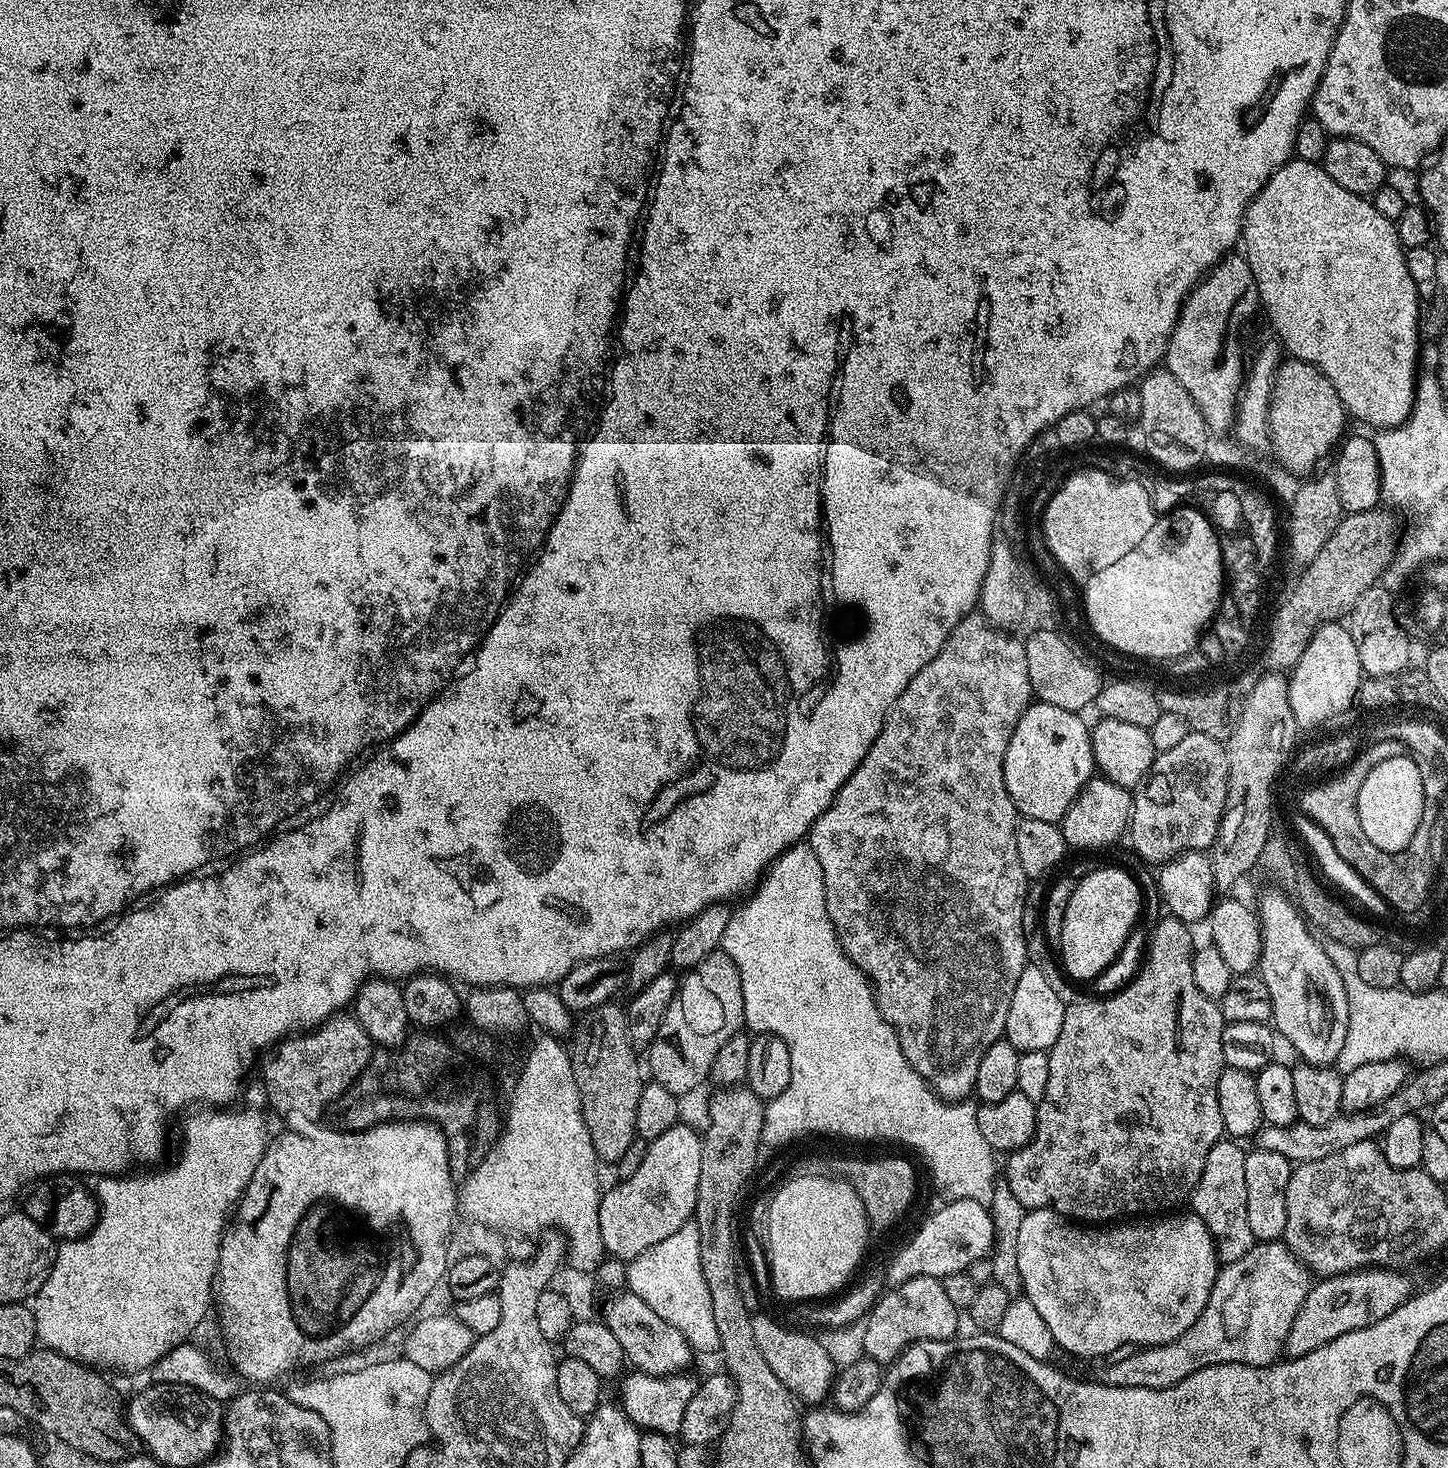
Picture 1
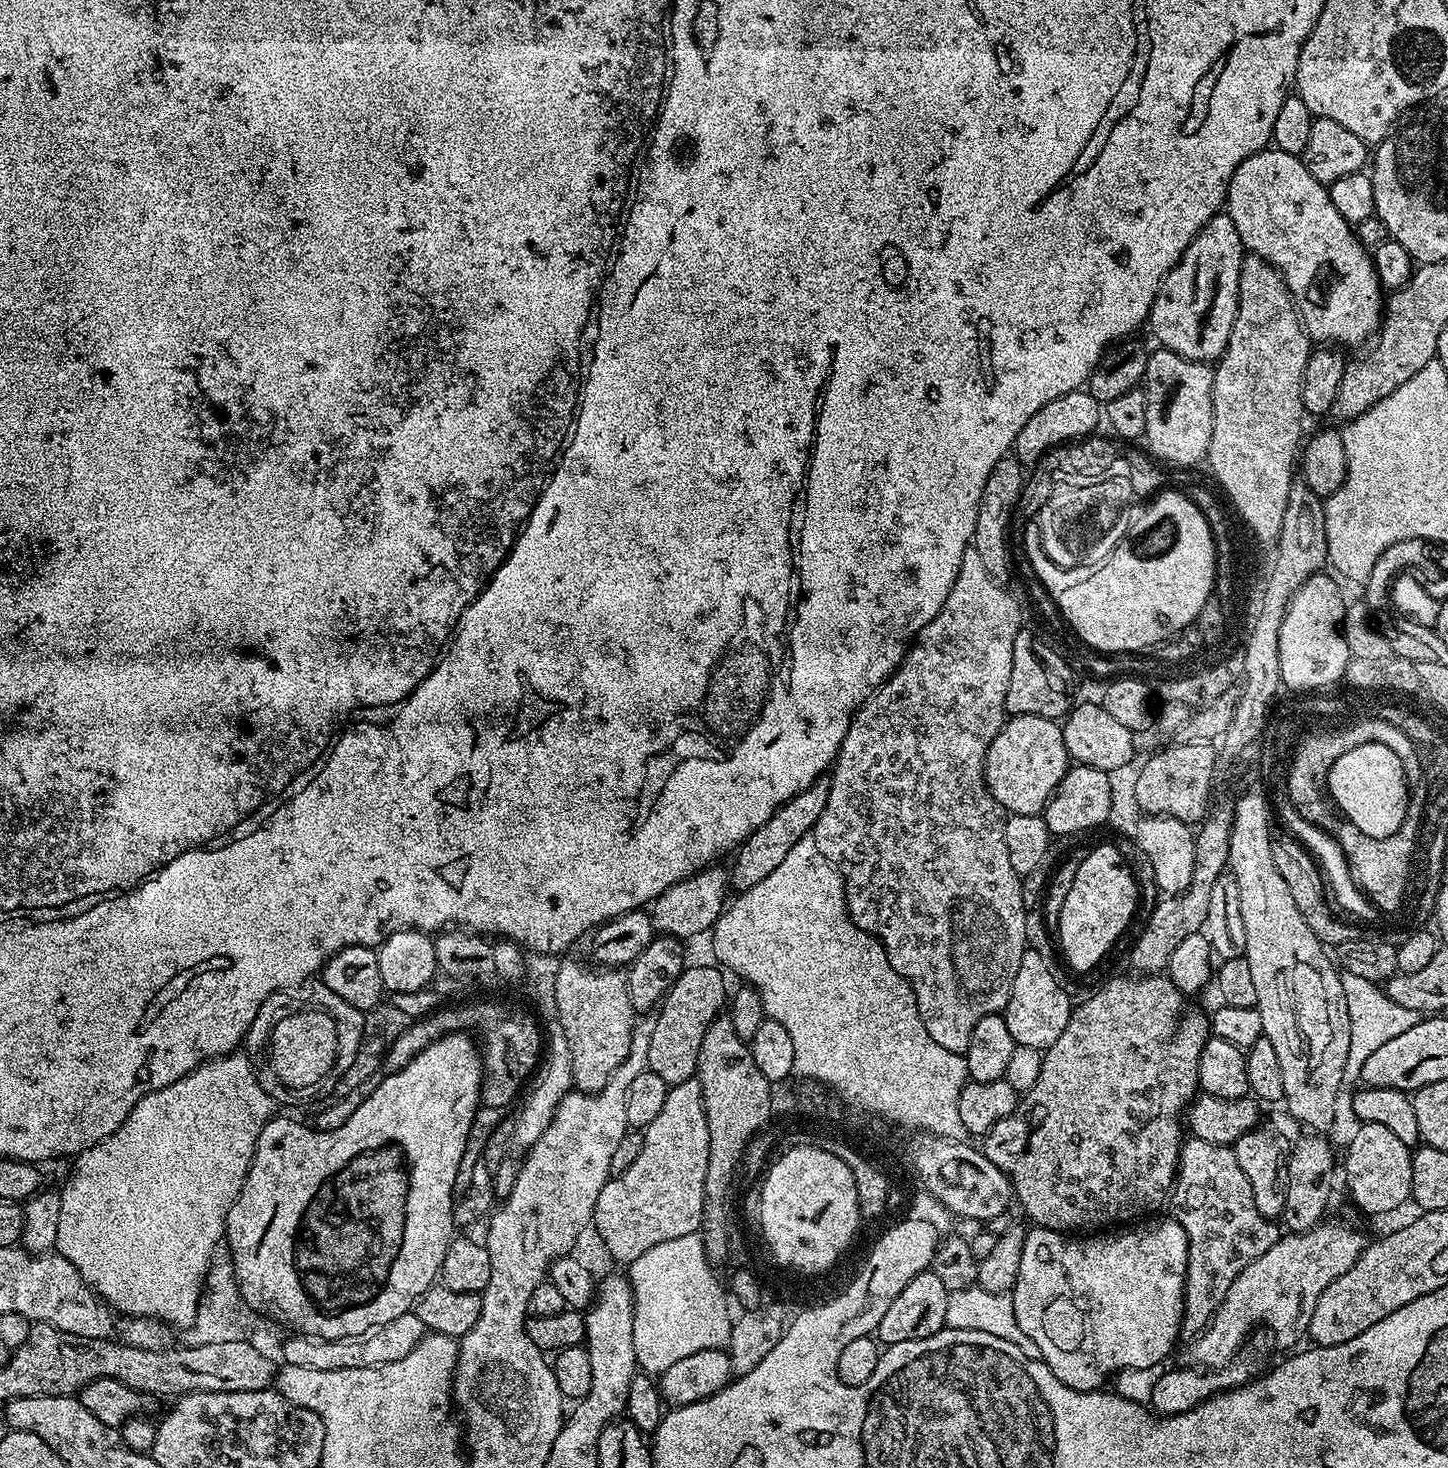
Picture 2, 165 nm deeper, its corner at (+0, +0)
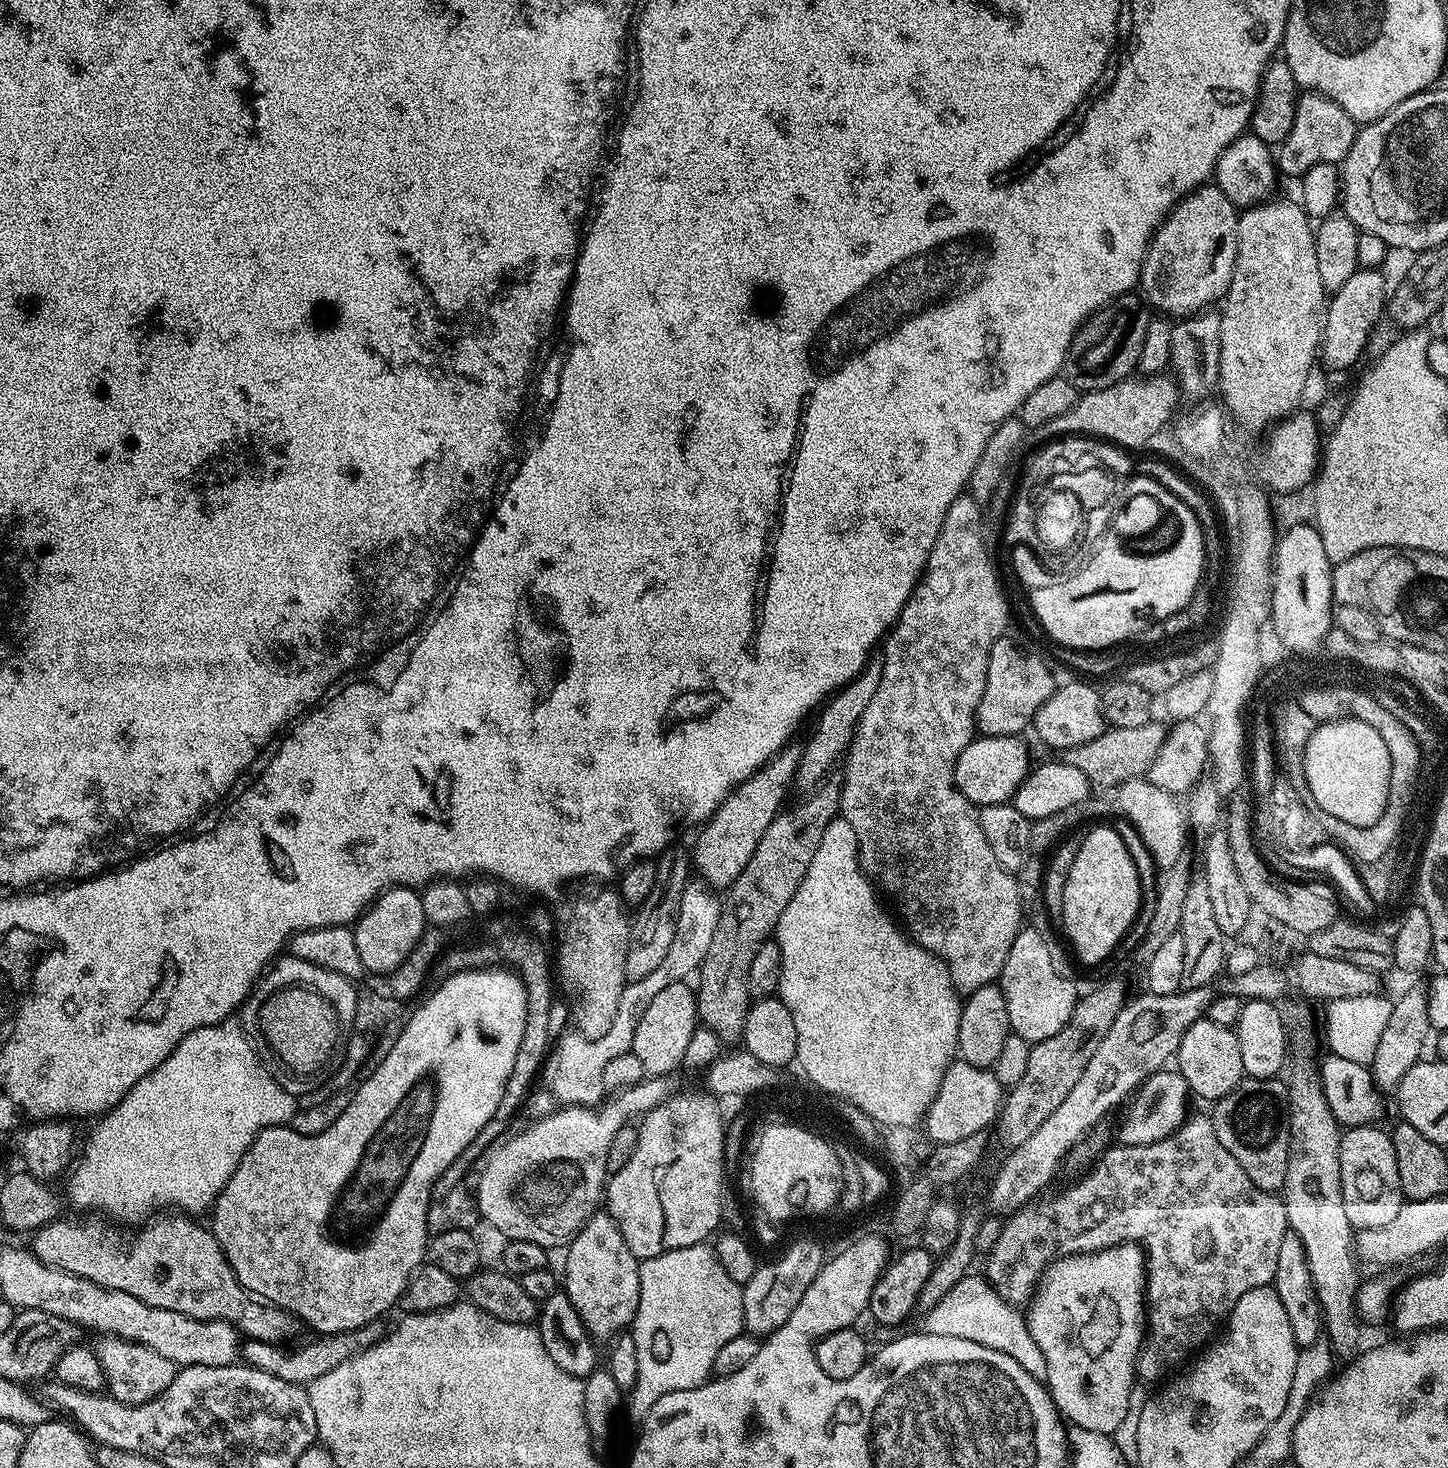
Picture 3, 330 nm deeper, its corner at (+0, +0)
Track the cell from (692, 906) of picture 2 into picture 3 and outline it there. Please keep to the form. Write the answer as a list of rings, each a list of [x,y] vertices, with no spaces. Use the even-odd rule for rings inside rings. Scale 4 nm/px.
[[[799,747],[783,748],[753,776],[746,778],[739,788],[735,788],[721,802],[715,816],[699,829],[701,832],[696,840],[696,852],[694,848],[690,856],[695,871],[696,868],[700,871],[697,872],[699,879],[706,881],[713,889],[727,890],[736,881],[738,874],[746,870],[746,862],[754,858],[754,850],[758,850],[758,842],[762,842],[766,826],[770,826],[770,822],[774,822],[774,818],[785,807],[788,787],[793,787],[800,765],[800,753]]]

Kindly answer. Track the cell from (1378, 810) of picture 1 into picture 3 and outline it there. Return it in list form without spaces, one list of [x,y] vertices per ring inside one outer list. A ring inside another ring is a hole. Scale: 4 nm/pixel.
[[[1356,720],[1317,723],[1302,757],[1306,782],[1318,806],[1350,826],[1370,826],[1382,818],[1390,786],[1391,760],[1377,730]]]

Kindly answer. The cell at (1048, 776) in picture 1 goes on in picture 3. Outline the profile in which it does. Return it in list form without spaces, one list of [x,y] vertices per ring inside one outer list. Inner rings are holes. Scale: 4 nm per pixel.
[[[977,735],[956,760],[954,782],[959,792],[980,808],[1009,803],[1030,771],[1028,748],[1022,741],[1020,736]]]

